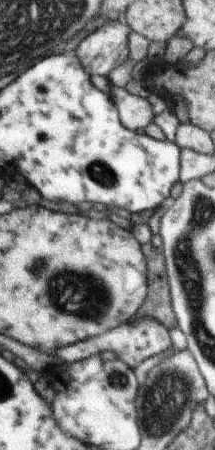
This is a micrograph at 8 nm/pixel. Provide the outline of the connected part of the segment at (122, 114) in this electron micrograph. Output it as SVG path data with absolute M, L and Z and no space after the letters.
M110 80L110 93L114 97L121 124L129 130L143 130L153 122L152 103L146 98L133 95L123 87L117 87Z

